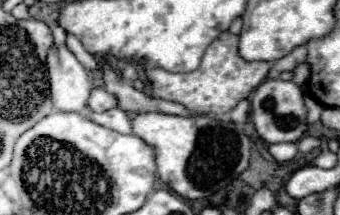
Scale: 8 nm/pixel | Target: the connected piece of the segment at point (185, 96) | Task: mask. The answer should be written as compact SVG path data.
M223 32L219 38L211 42L197 70L189 74L147 70L147 78L151 80L155 98L179 102L197 114L223 114L233 110L241 100L249 98L249 94L267 78L267 72L269 72L267 62L245 62L237 54L237 36Z

